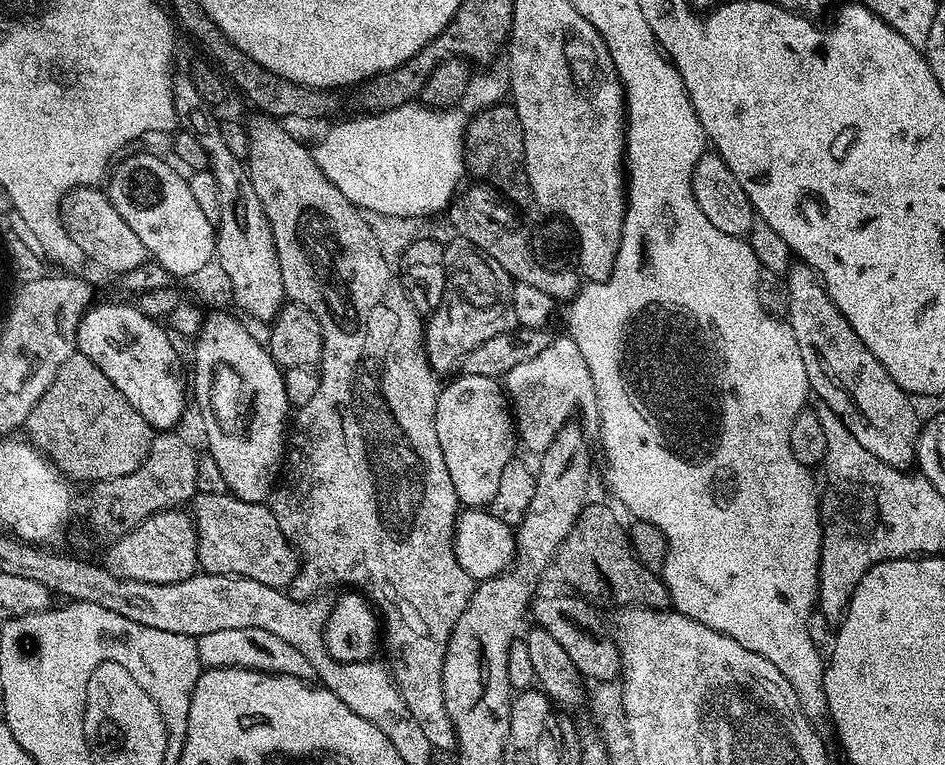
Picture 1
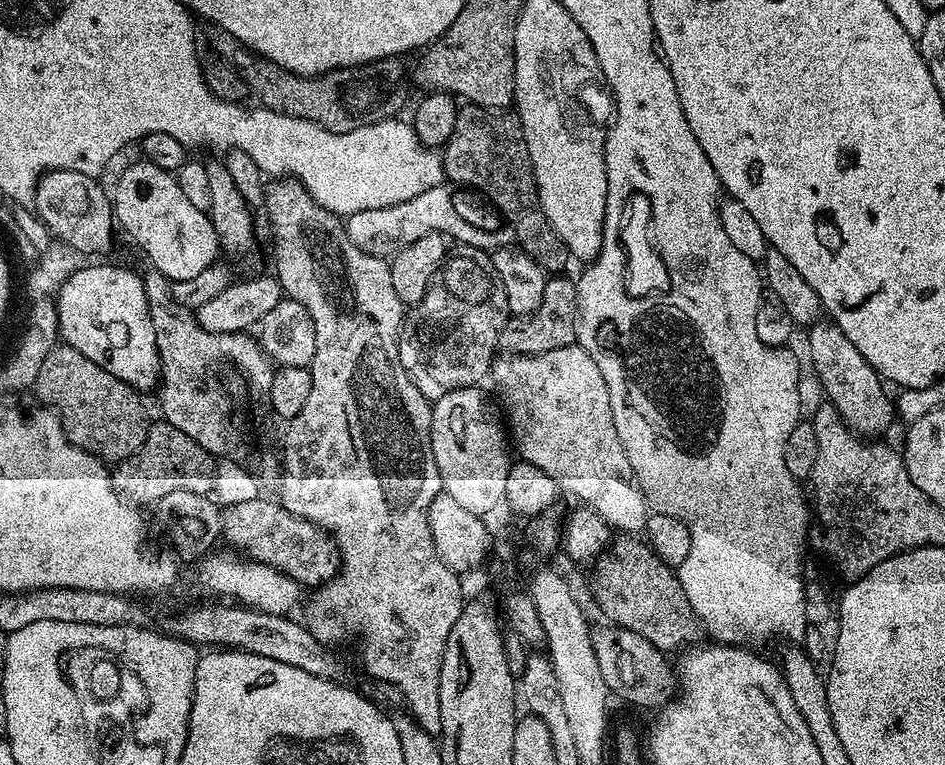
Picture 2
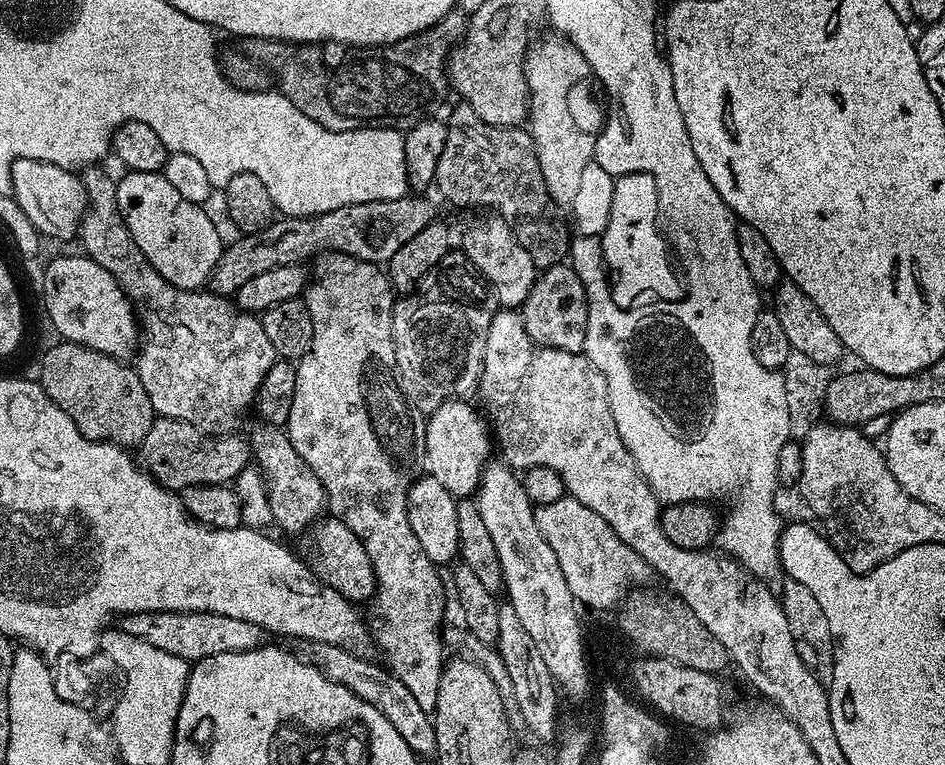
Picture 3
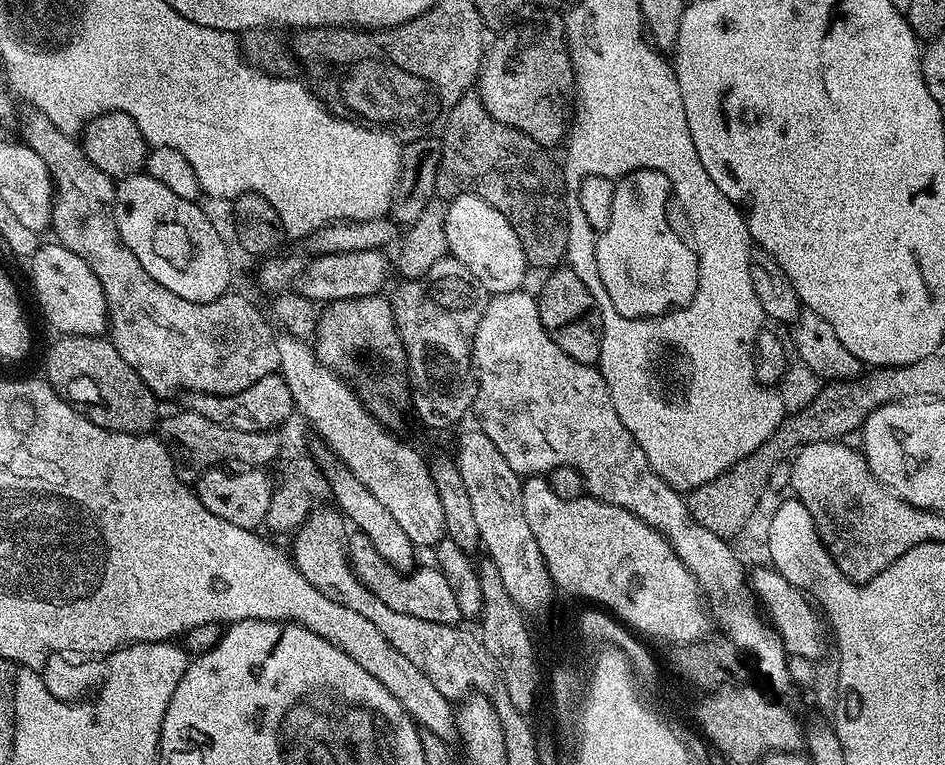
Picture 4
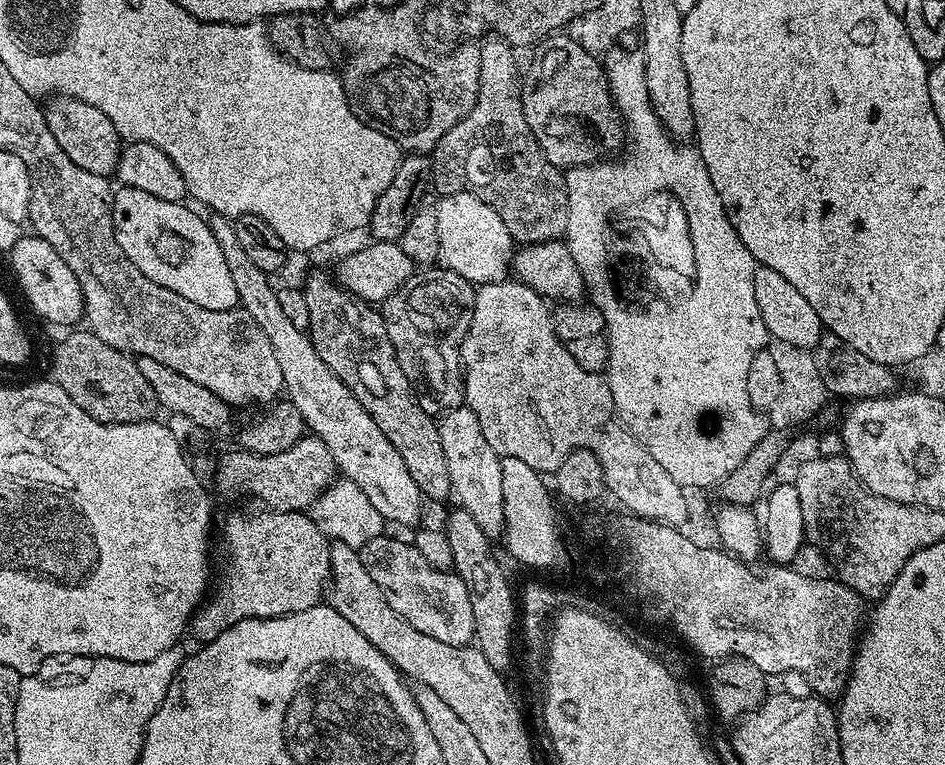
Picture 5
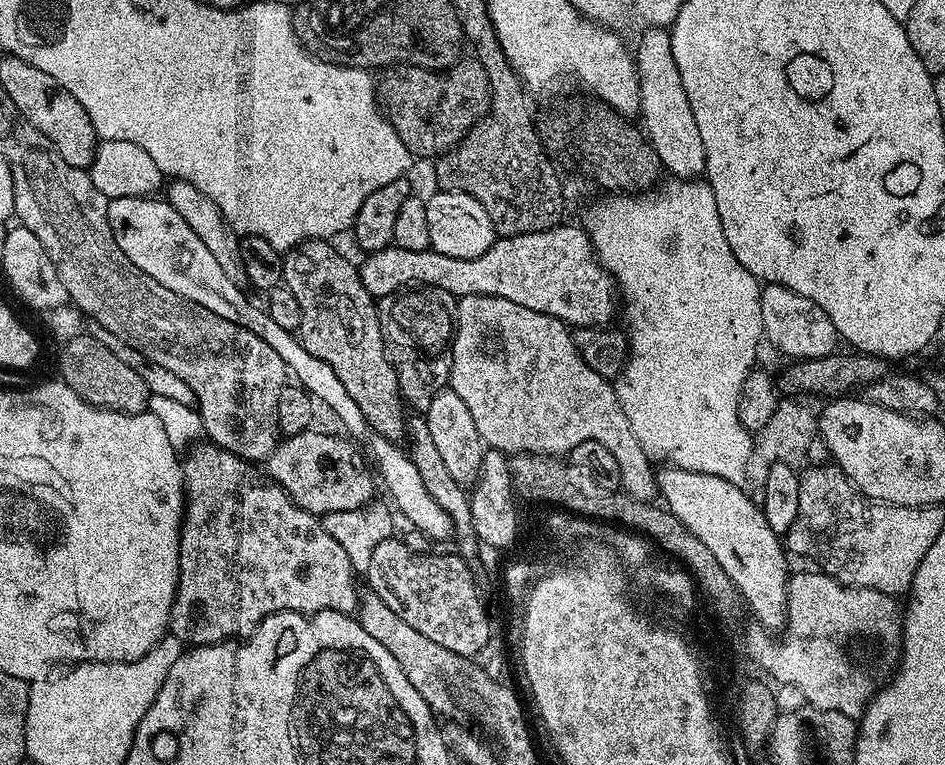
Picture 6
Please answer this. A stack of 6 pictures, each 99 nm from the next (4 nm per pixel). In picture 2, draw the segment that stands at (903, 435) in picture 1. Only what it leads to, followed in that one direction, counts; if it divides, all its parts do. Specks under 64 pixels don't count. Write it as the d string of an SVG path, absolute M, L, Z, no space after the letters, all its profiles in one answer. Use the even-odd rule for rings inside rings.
M821 318L807 331L810 338L810 358L812 360L810 368L821 380L823 395L826 397L827 403L835 406L849 429L855 430L861 437L872 438L868 436L882 435L891 424L894 424L894 400L891 395L887 396L884 393L885 381L872 369L870 362L866 362L866 358L862 358L862 354L858 354L854 342L850 342L850 338L846 338L846 334L842 334L840 327L832 323L831 319Z

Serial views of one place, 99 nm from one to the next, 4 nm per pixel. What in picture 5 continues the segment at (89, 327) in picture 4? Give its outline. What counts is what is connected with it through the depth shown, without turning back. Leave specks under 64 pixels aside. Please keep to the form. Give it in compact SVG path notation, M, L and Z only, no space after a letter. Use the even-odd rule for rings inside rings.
M24 234L12 247L10 259L12 268L16 271L16 280L20 283L29 306L42 319L49 320L52 324L72 324L68 326L81 323L84 314L84 295L78 286L76 276L64 265L62 254L58 254L58 250L51 248L45 240Z

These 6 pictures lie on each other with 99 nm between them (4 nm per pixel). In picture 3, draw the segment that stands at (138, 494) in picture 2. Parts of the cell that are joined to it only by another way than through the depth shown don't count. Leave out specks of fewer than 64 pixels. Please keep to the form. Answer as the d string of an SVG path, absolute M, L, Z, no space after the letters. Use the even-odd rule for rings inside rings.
M157 416L144 441L138 445L138 460L144 471L151 473L164 488L184 492L191 487L217 487L232 482L250 464L250 444L240 434L203 432L190 422Z

